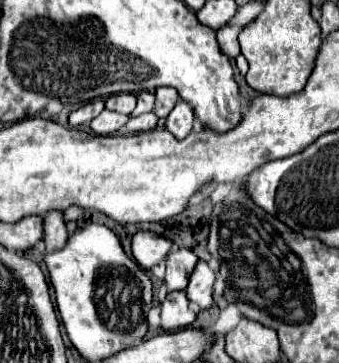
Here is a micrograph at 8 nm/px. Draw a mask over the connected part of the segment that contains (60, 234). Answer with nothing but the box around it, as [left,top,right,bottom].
[44,211,68,253]

